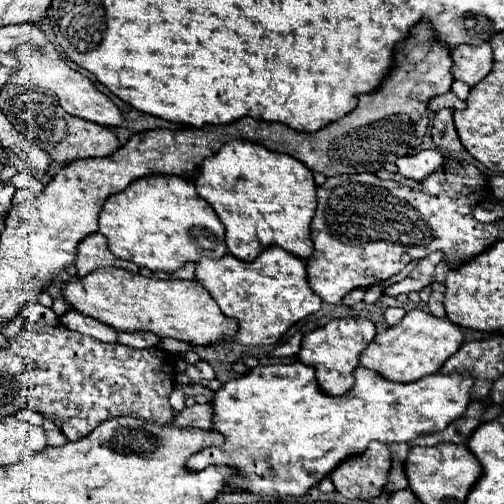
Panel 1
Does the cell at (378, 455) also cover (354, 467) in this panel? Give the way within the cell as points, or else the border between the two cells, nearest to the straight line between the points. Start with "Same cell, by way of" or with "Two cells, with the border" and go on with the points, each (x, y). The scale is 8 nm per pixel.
Same cell, by way of (365, 459)

